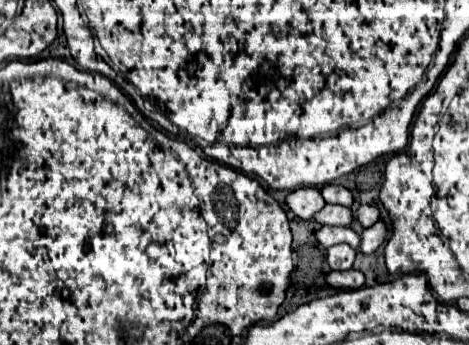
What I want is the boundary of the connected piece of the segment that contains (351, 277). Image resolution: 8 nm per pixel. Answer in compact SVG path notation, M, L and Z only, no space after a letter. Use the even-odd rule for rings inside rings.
M354 268L342 270L342 272L330 272L326 276L326 282L338 290L356 290L364 286L364 274Z

